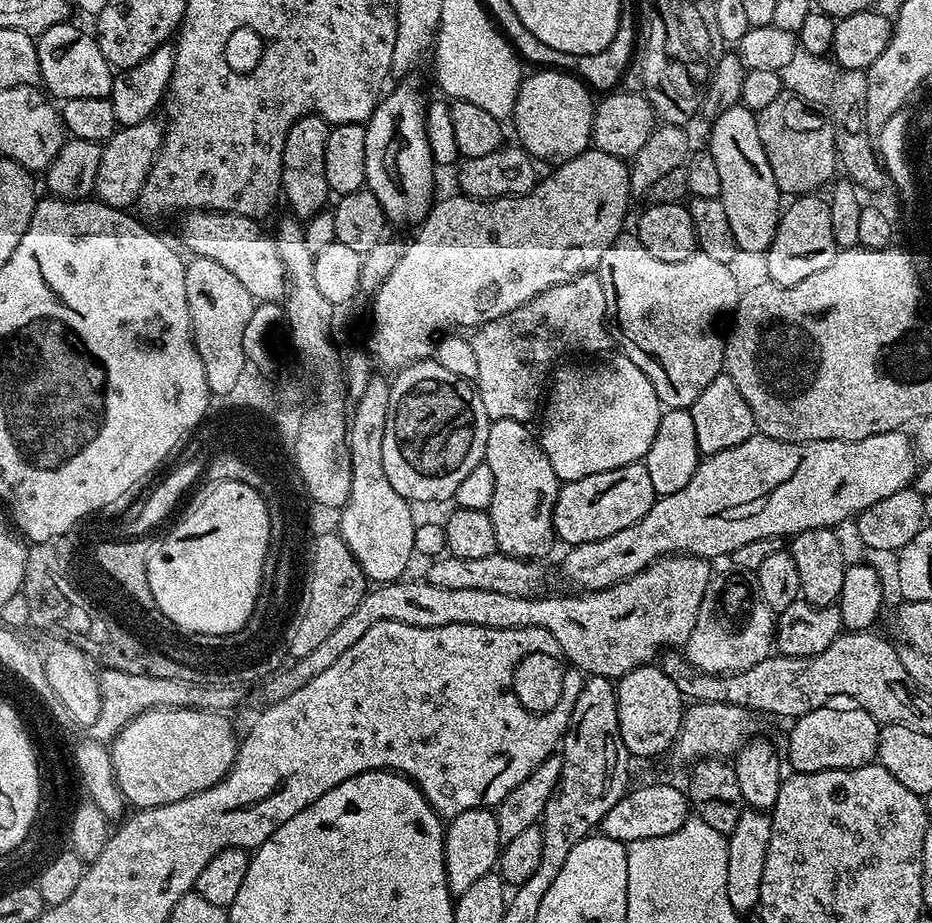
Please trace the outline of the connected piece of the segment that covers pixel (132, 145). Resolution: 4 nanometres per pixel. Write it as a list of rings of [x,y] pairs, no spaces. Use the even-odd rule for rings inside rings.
[[[150,119],[129,128],[120,128],[103,145],[94,189],[100,203],[128,210],[133,207],[131,204],[135,205],[139,201],[148,171],[160,153],[160,143],[164,141],[161,125],[156,123],[155,119]]]

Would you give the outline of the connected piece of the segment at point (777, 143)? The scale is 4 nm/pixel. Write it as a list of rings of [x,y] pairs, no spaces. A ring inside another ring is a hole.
[[[787,90],[780,92],[778,98],[766,106],[766,110],[758,113],[756,125],[758,138],[762,138],[762,150],[766,150],[766,162],[770,162],[770,170],[774,170],[774,178],[781,193],[812,194],[837,175],[832,121],[798,94]]]

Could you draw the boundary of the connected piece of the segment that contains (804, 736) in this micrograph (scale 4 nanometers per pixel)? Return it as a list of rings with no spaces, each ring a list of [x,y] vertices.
[[[835,706],[822,707],[820,709],[810,710],[809,713],[793,719],[790,726],[792,729],[788,732],[788,756],[786,752],[786,760],[792,763],[790,766],[792,772],[821,772],[822,770],[842,770],[843,768],[861,768],[867,764],[873,763],[876,760],[876,751],[878,750],[878,734],[880,733],[881,725],[876,719],[866,710],[855,706],[844,706],[848,708],[834,708]]]

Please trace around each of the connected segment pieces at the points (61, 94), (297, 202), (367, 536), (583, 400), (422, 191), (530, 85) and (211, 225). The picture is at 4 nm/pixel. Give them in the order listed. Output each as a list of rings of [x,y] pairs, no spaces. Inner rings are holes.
[[[72,22],[52,26],[36,40],[38,50],[38,66],[43,87],[48,87],[49,97],[57,96],[57,101],[73,100],[74,98],[108,98],[112,94],[112,78],[114,69],[102,58],[102,50],[98,46],[95,35],[91,31],[83,32],[75,28]]]
[[[303,116],[290,126],[286,134],[286,142],[282,150],[282,170],[280,171],[280,186],[283,199],[288,199],[288,208],[293,217],[301,221],[310,219],[314,214],[325,211],[324,204],[330,199],[328,183],[326,182],[326,138],[330,125],[320,116]]]
[[[372,378],[363,391],[362,398],[350,412],[350,423],[346,433],[348,457],[352,470],[350,498],[339,509],[340,528],[338,534],[346,542],[364,571],[365,577],[377,585],[399,580],[405,575],[408,563],[414,559],[415,530],[417,518],[412,517],[413,505],[390,486],[386,478],[386,466],[382,466],[382,438],[388,425],[390,406],[390,384],[386,379]]]
[[[616,354],[613,360],[596,364],[593,368],[558,368],[551,377],[550,391],[542,408],[544,425],[540,432],[538,428],[538,439],[559,480],[586,478],[590,474],[602,474],[606,470],[618,470],[618,466],[643,461],[650,450],[650,442],[654,442],[654,434],[658,434],[662,411],[658,394],[654,394],[654,386],[650,386],[650,378],[646,378],[646,374],[622,354]]]
[[[400,84],[392,93],[390,92],[376,105],[374,114],[364,124],[366,130],[366,178],[364,183],[368,191],[374,194],[374,198],[378,198],[384,211],[385,221],[392,223],[393,220],[396,224],[416,226],[428,217],[428,210],[434,203],[432,183],[436,180],[437,172],[432,163],[432,155],[424,129],[426,100],[425,97],[420,97],[419,90],[412,84]]]
[[[536,70],[533,76],[525,75],[520,81],[520,89],[516,95],[516,101],[514,102],[514,108],[510,117],[510,124],[516,127],[516,136],[518,139],[519,147],[523,148],[529,156],[540,160],[556,160],[552,162],[563,162],[565,160],[573,160],[578,154],[589,151],[592,143],[592,114],[594,111],[594,99],[592,100],[593,93],[590,91],[587,84],[583,80],[580,80],[576,76],[573,76],[571,72],[558,72],[555,70]]]
[[[189,212],[180,224],[180,240],[192,251],[193,257],[201,256],[218,262],[218,266],[230,270],[246,290],[250,290],[253,300],[257,302],[280,302],[288,291],[288,272],[282,266],[282,258],[278,258],[276,241],[260,229],[261,221],[251,216],[239,216],[233,212]]]

